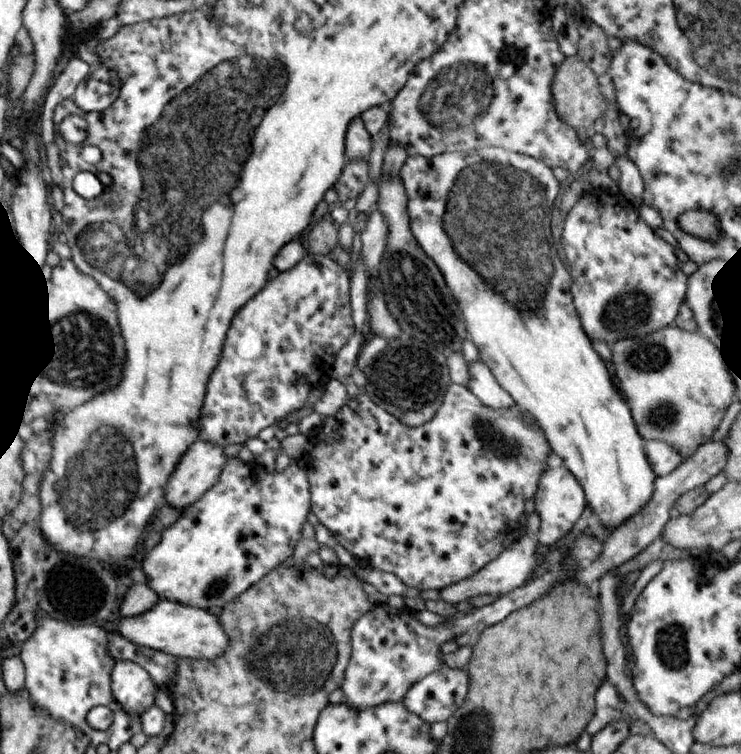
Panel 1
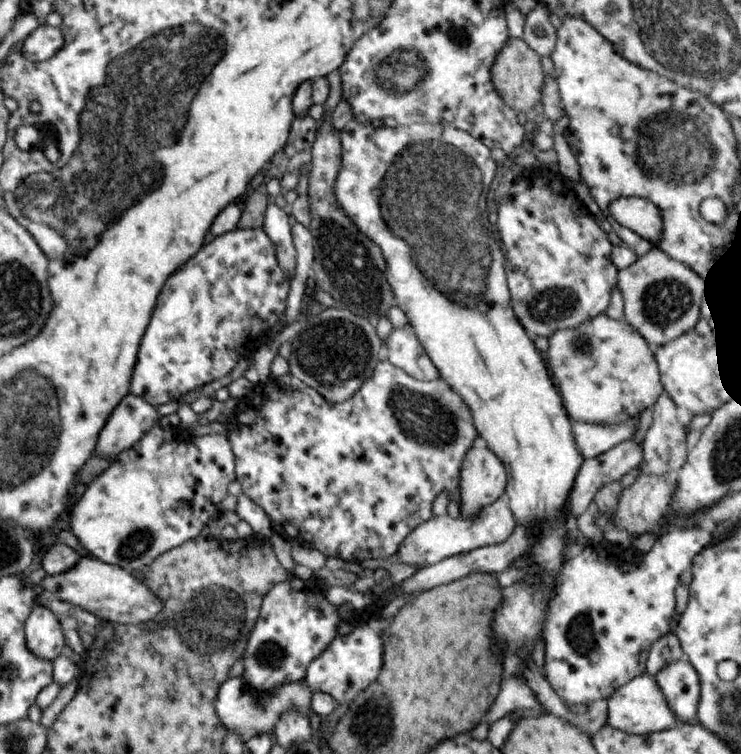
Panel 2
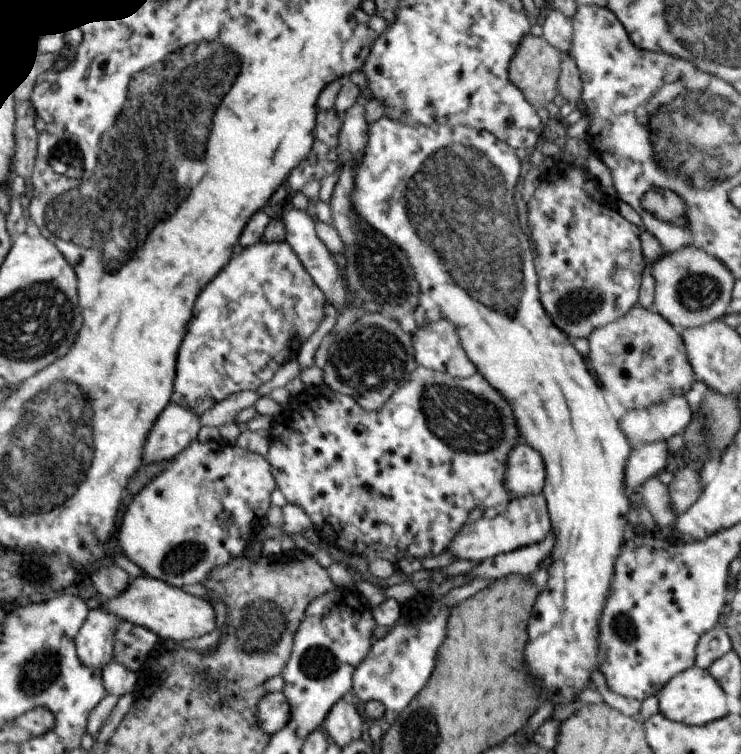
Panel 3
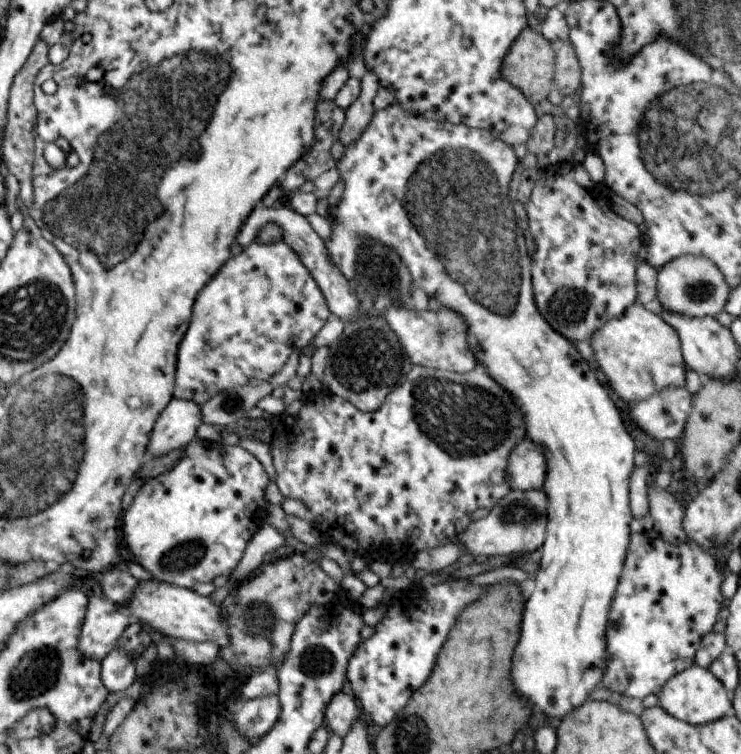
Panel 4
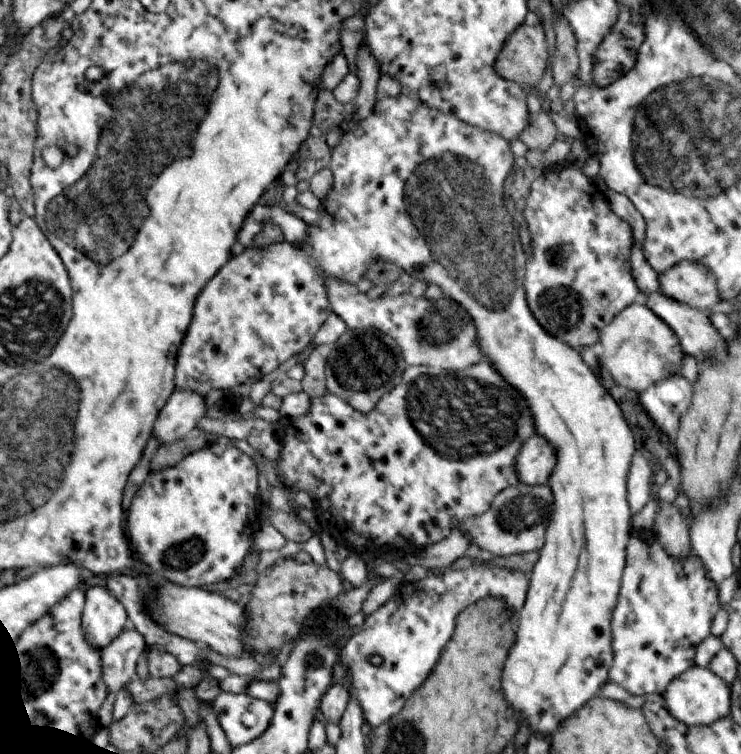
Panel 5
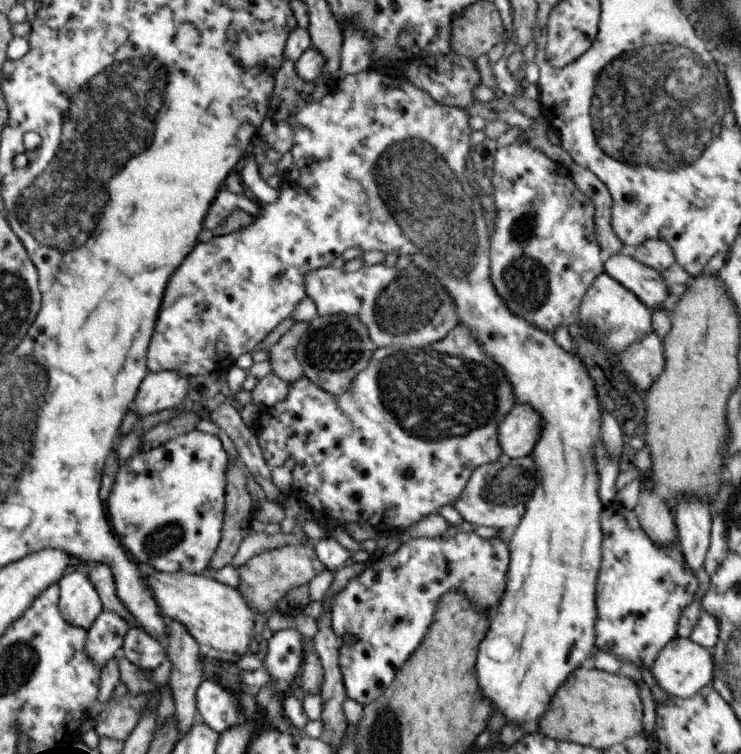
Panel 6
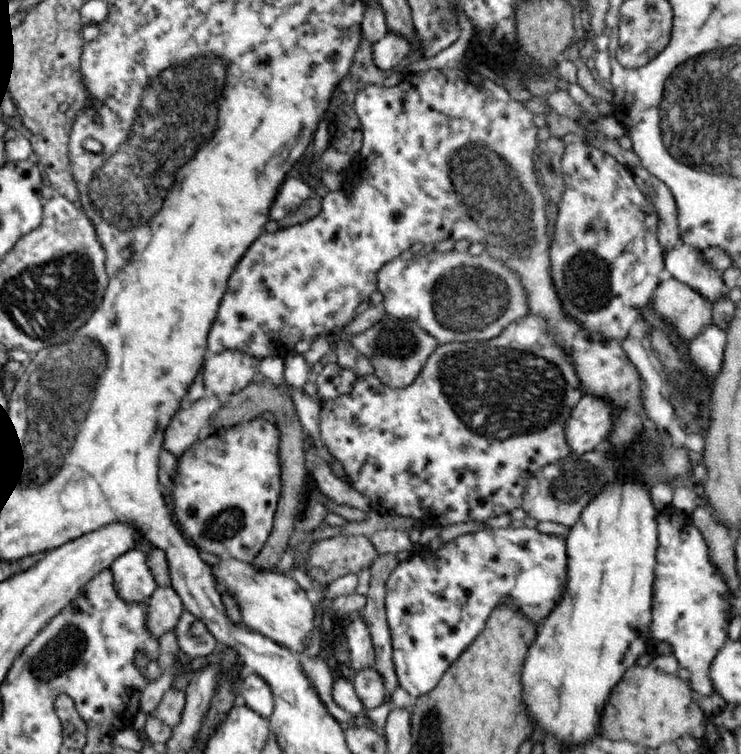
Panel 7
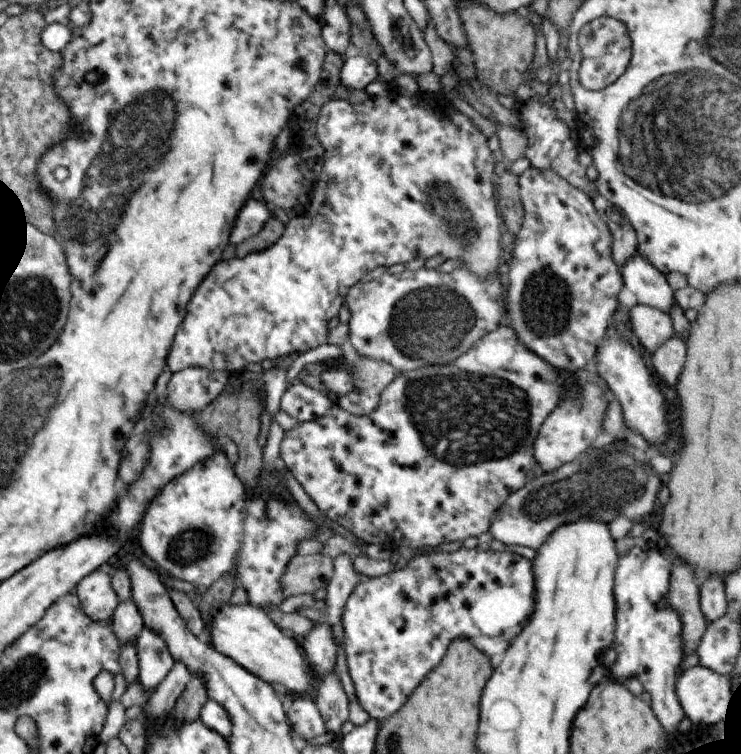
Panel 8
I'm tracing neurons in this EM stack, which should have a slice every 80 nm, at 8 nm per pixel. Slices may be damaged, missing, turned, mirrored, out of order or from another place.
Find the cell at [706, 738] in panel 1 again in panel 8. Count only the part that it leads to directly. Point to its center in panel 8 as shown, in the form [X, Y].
[706, 697]

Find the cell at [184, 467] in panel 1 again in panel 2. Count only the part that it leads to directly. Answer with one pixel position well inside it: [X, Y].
[133, 418]

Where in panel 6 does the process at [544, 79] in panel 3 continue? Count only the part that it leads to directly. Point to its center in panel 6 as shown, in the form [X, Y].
[479, 29]

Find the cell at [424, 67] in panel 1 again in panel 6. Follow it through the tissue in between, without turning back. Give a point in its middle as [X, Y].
[409, 2]

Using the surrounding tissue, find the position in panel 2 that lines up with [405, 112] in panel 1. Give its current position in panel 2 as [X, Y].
[351, 86]

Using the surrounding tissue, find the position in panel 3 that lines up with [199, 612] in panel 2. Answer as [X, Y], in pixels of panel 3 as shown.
[248, 624]

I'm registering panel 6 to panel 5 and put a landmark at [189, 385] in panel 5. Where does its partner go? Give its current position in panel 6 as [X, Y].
[162, 373]

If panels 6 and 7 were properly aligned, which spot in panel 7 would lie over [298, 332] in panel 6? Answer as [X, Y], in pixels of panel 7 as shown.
[363, 324]

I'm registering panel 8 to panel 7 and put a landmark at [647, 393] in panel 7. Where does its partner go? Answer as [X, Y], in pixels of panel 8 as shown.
[610, 417]

